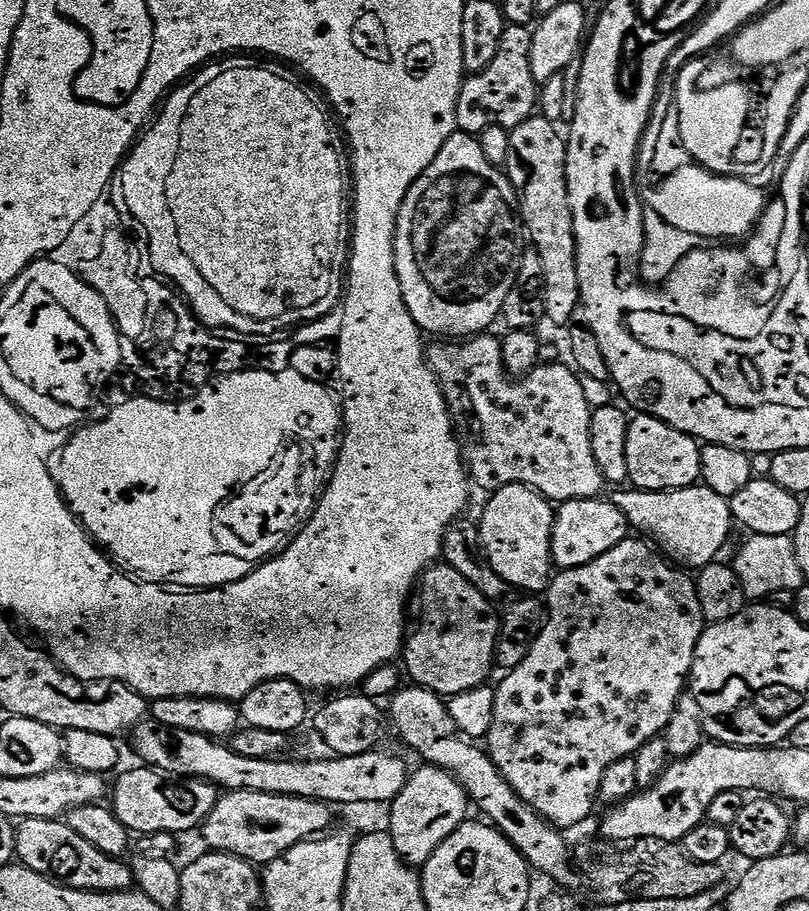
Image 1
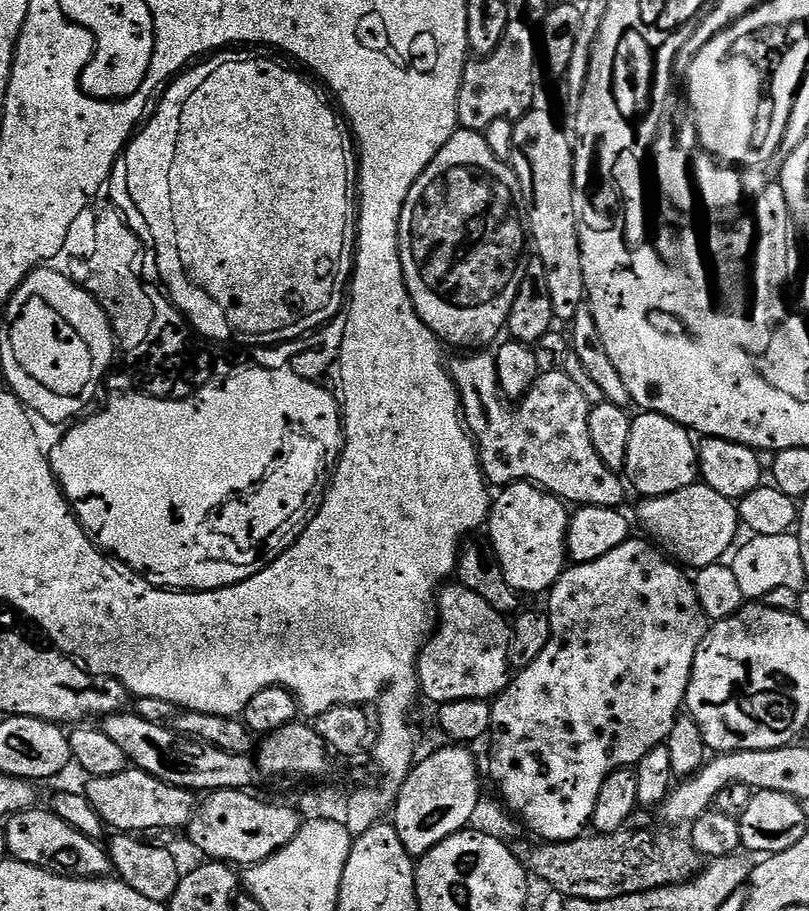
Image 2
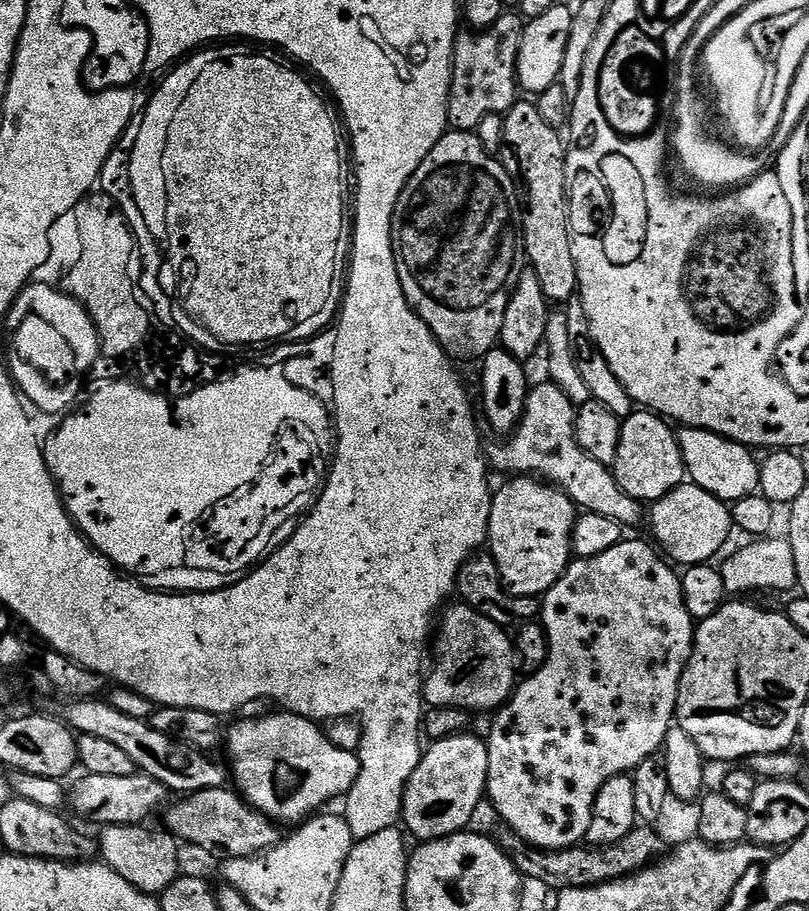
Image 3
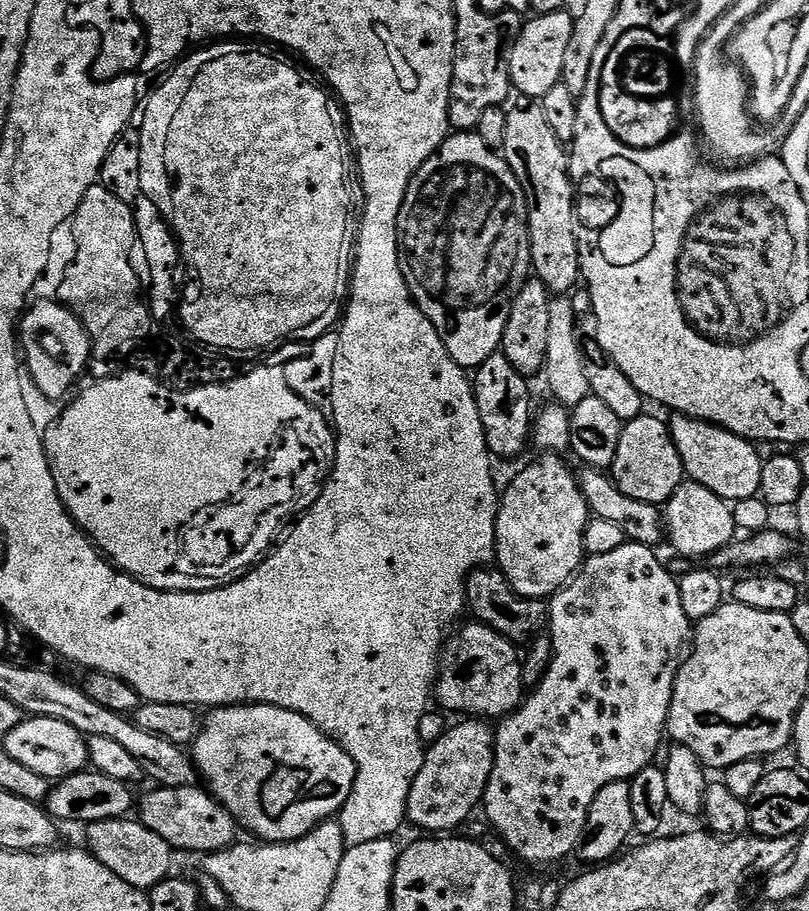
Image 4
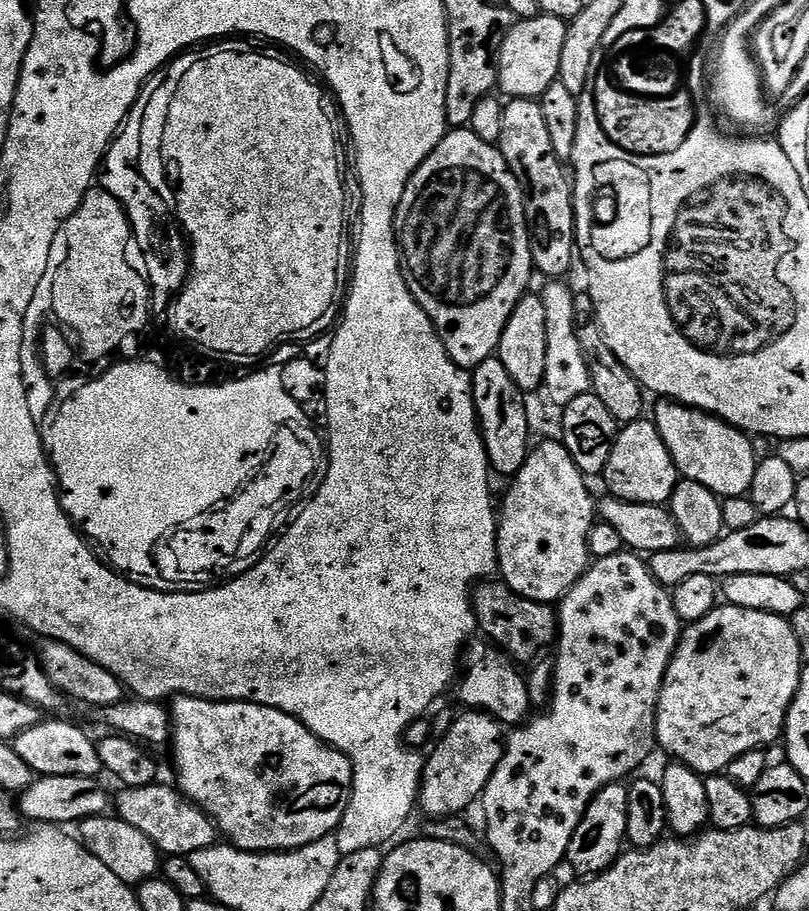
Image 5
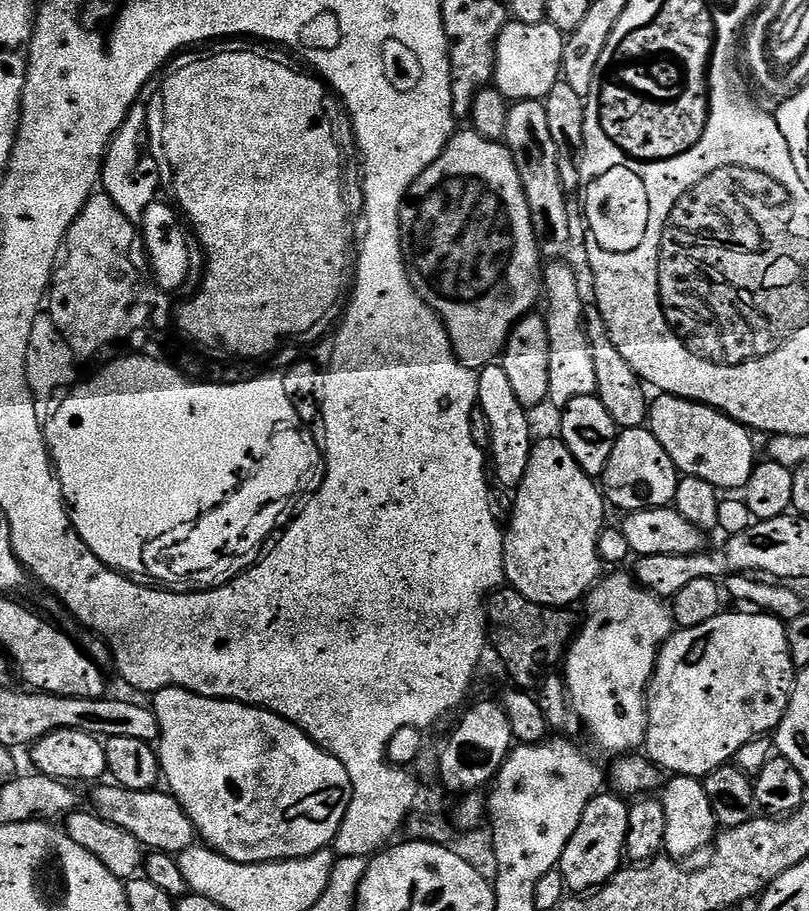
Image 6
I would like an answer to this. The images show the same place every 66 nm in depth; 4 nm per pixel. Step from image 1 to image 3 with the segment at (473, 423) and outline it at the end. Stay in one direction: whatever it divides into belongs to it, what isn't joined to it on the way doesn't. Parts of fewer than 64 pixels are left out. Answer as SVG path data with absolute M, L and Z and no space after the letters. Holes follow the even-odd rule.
M545 382L531 389L524 407L524 417L515 432L501 444L489 447L486 459L493 469L508 474L523 474L539 478L569 496L577 509L585 513L602 514L602 518L614 518L621 526L636 524L645 519L646 512L641 501L630 498L626 490L618 486L609 465L598 462L582 450L576 437L577 405L566 398L566 394L556 384Z

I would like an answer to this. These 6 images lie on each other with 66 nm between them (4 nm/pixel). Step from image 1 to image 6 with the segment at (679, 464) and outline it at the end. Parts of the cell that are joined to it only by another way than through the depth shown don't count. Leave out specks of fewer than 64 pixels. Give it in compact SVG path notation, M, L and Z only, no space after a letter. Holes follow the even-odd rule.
M647 427L626 428L617 435L614 454L610 454L610 462L602 477L602 492L611 507L613 504L621 508L621 513L627 514L669 507L676 499L680 481L671 456Z

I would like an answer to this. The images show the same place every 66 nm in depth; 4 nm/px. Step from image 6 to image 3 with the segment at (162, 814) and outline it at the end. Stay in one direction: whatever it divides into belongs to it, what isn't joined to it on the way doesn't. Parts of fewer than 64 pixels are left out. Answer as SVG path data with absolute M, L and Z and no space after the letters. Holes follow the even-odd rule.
M231 787L193 792L177 800L180 801L176 805L173 803L163 813L164 824L169 828L167 831L177 841L185 840L204 852L213 852L219 858L233 860L243 856L259 856L272 845L279 844L282 839L281 829L257 808L251 808L239 791Z

